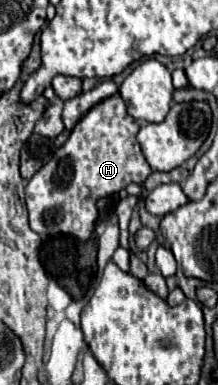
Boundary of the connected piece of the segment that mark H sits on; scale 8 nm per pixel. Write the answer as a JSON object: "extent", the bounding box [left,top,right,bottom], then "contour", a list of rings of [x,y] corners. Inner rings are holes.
{"extent":[26,94,152,240],"contour":[[[118,94],[106,98],[100,104],[96,104],[94,108],[90,108],[88,114],[84,114],[80,118],[80,122],[74,126],[66,144],[62,148],[58,148],[54,152],[52,160],[46,166],[42,166],[28,180],[26,206],[30,212],[30,228],[44,236],[70,234],[70,236],[76,236],[78,240],[88,240],[94,232],[94,222],[98,218],[96,200],[114,196],[132,182],[142,184],[148,178],[148,174],[152,172],[152,168],[148,166],[148,162],[140,150],[140,144],[136,140],[138,130],[140,130],[140,124],[126,112],[126,104]]]}

